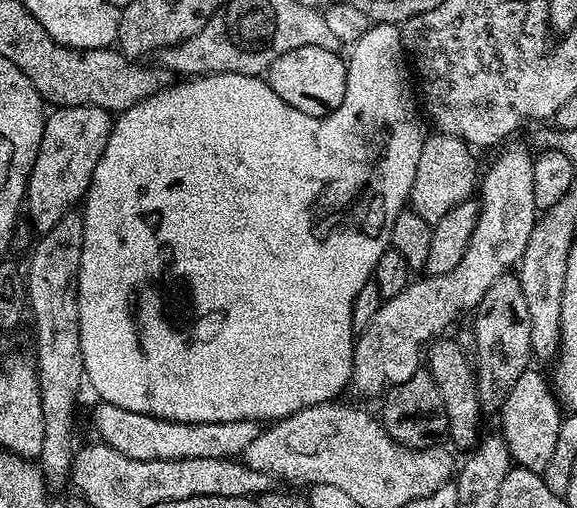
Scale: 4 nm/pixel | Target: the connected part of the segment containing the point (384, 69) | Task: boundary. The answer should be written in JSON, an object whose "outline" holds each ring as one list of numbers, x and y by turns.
{"outline":[[372,23,367,29,365,38,361,38,350,49,351,60,346,61,347,81,345,82,345,98,337,110,327,116,310,116,301,114,301,110,293,110,285,98,277,98,273,90,267,85,266,79,232,72,216,72,206,76,184,79,184,84,172,82,167,88,159,89,157,94,137,102,137,106,129,106,129,110,118,113,114,117,111,133,107,139,105,150,97,162,97,170,93,170,93,178,87,187,87,195,81,201,81,215,83,217,83,241,81,242,81,266,79,276,75,280,77,298,77,318,79,319,79,338,81,340,81,358,83,359,83,374,86,383,100,397,102,403,121,406,121,410,133,410,137,414,149,414,162,420,173,422,241,422,242,420,257,420,260,422,274,422,285,420,288,416,297,414,297,410,305,410,309,406,332,403,343,392,343,387,350,385,351,368,354,360,354,346,357,332,351,325,353,302,361,288,373,280,377,258,385,254,391,242,393,221,397,214,408,203,413,186,413,177,417,174,417,162,421,159,421,146,425,139,423,132,424,117,417,107,417,100,411,97,411,88,407,85,407,72,403,69,405,53,403,50,403,34,398,24]]}

